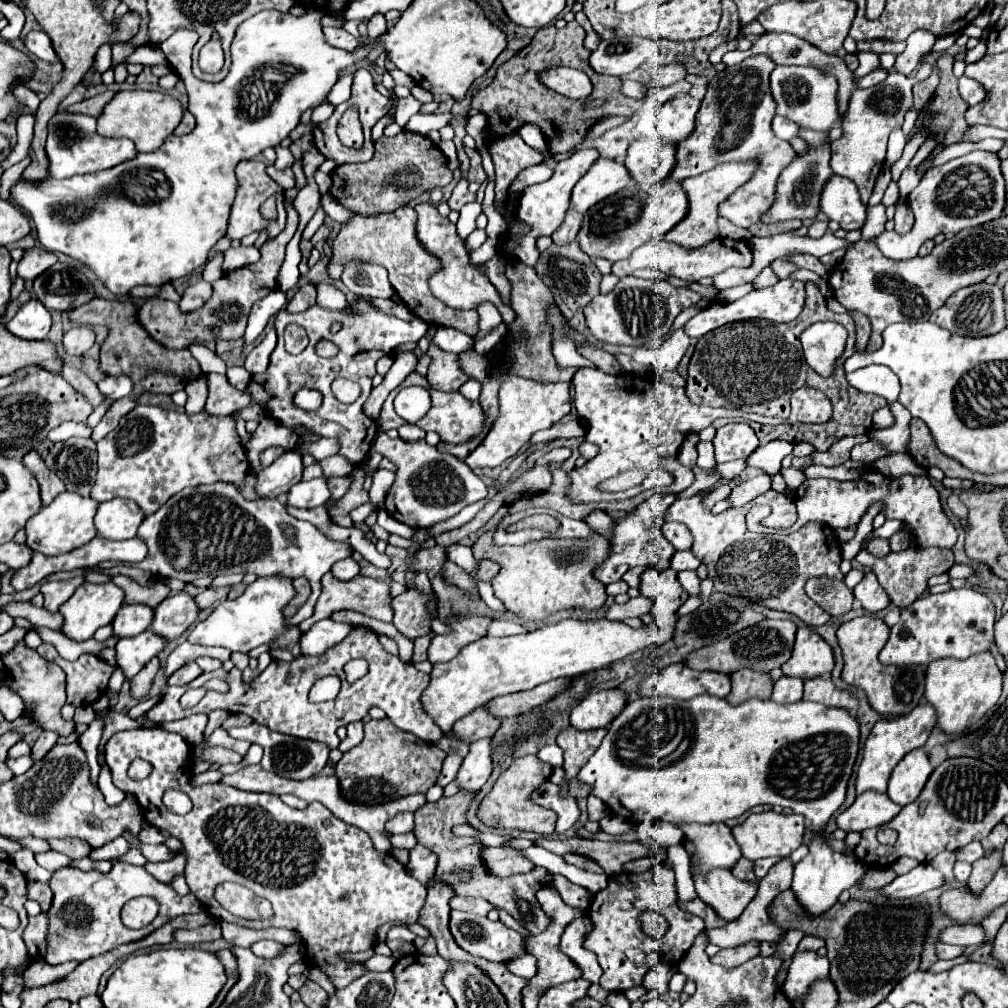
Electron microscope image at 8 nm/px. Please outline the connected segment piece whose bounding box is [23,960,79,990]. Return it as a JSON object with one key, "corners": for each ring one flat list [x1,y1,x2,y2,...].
{"corners":[[37,960,31,962,27,972,23,976,33,976,33,978,25,978,25,990,33,990,45,984,51,984,55,980,59,980,61,976,67,976,71,970,75,970,79,962,69,961,65,964,57,964,57,966,49,966,45,960]]}

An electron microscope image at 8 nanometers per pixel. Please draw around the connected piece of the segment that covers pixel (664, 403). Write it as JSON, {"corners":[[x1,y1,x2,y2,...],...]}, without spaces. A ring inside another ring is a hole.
{"corners":[[579,368,575,372,572,381,575,390,575,408,579,418,583,420,583,424,587,426,585,430,585,440,593,442,599,446,599,454,593,460,587,460,581,468,575,468,569,476,573,480,571,484,571,494,579,500,579,502,599,502,599,500,623,500,623,498,631,498,643,490,659,489,663,486,669,486,673,482,673,474,663,470,663,468,655,468,657,460,663,458,677,458,677,452,681,448,681,444,685,442,685,438,691,432,701,432,703,428,707,428,715,418,737,418,737,410,727,410,727,408,709,408,709,406,695,406,687,400,685,390,683,388,673,388,669,384,657,382,655,386,655,394,649,394,649,390,653,388,653,384,645,382,645,388,641,386,635,388,639,384,639,380,631,374,623,374,623,378,611,376,599,368],[631,470,639,470,643,472,643,480,639,486,625,490,625,492,601,492,599,484,607,478,613,478,621,472,631,472]]}

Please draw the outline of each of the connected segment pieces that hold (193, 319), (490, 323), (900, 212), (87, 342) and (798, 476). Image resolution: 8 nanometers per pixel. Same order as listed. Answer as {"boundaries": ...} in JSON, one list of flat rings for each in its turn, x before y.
{"boundaries":[[[285,200,285,210,287,210,287,224,281,234,277,234,275,238,269,238,261,246,261,260,251,266,227,272,227,274,223,274,223,278,215,280,213,296,201,310,195,310,191,314,181,314,181,310,175,302,161,300,161,298,149,298,149,302,145,302,139,308,137,322,147,330,147,334,151,338,155,338,155,342,159,342,161,346,165,346,169,350,187,348,191,342,243,338,251,306,255,304,257,298,263,298,271,290,275,290,275,284,277,284,275,278,277,278,277,272,285,258,285,246,293,238,293,234,297,232,297,226,299,226,299,214,293,206,293,200]],[[481,302,477,306,477,312,481,316,481,322,479,322,479,332,474,337,474,342,481,340,483,336,491,334,499,324,503,324,503,318,501,318,501,312,497,310,497,306,493,302]],[[899,198,899,208,897,208,897,212,895,212,895,232,897,234,905,234,905,232,909,232,911,230,911,226,913,226,913,214,911,214,911,210,909,210,909,206,905,204,905,200,903,198]],[[89,326,71,328,63,336,65,352,73,354,73,356,83,356,93,346,93,342,95,342,95,334,93,334,93,330]],[[783,468,781,470,783,478,785,478,785,484,787,484,787,490,791,492,791,496,797,492,797,488,801,486,801,482,805,480,805,476,801,474,801,470,795,470,795,468]]]}

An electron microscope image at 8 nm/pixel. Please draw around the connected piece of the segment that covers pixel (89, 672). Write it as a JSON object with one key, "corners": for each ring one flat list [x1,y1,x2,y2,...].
{"corners":[[41,644,37,652,45,658,55,662,67,674,67,704,73,708,87,706,101,698,107,692,107,684,115,666,107,664,95,654,81,654,75,662,65,662,55,650,53,644]]}

